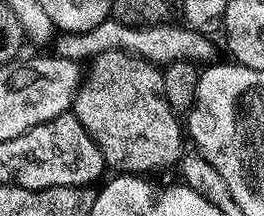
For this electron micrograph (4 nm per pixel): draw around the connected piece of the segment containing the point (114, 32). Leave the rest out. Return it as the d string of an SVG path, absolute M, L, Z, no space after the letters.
M108 17L101 25L88 31L68 31L60 34L54 44L53 51L62 59L76 61L90 61L96 55L106 51L126 51L156 65L166 65L186 59L191 60L196 65L210 64L216 58L216 56L214 57L215 47L203 36L204 32L190 25L179 26L166 23L160 27L130 27L129 25L121 25L116 19Z

